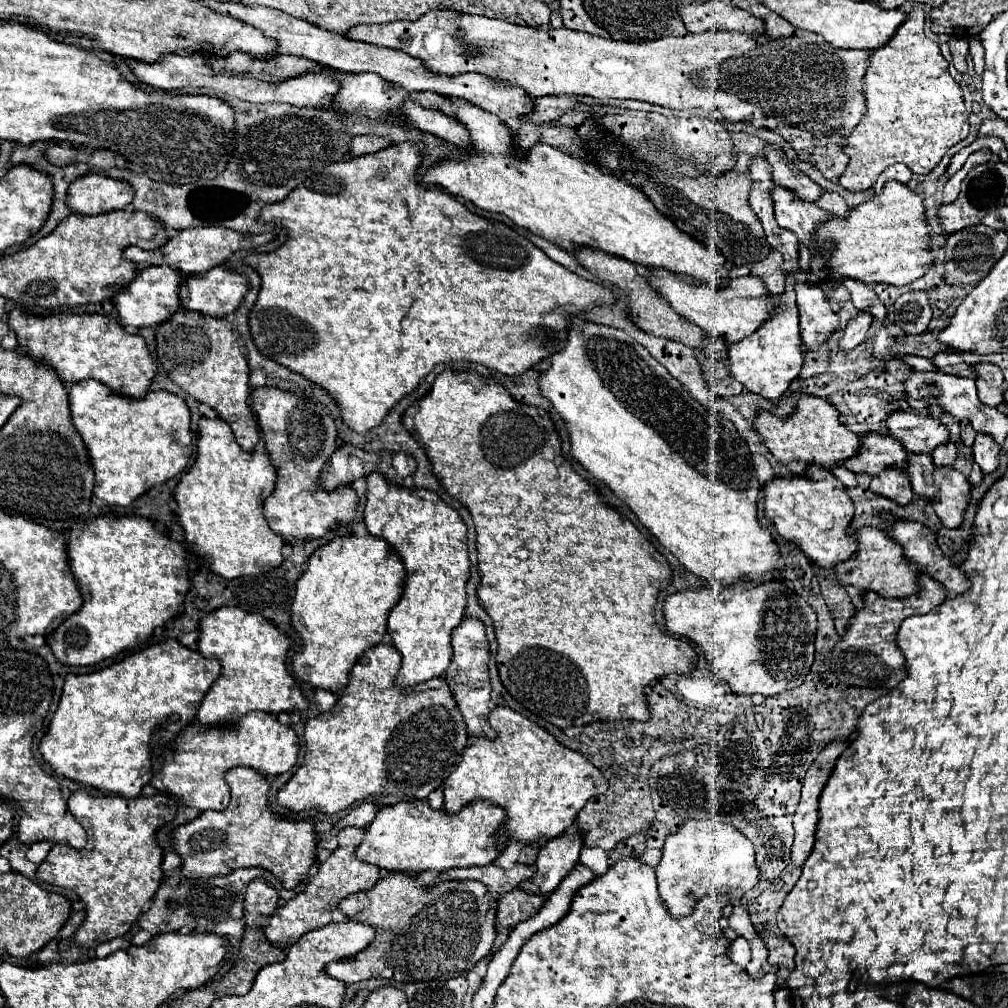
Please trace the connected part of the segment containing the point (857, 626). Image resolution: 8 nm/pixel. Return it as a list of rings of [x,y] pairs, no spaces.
[[[927,574],[919,576],[919,584],[919,594],[913,594],[909,598],[883,598],[875,592],[867,592],[863,598],[865,606],[857,610],[857,616],[851,620],[845,636],[841,636],[835,644],[833,654],[825,654],[825,672],[809,672],[809,676],[827,678],[833,680],[833,684],[845,684],[845,688],[857,688],[861,692],[875,692],[877,698],[887,696],[893,688],[897,688],[897,684],[907,676],[903,652],[897,648],[895,642],[901,622],[913,614],[929,614],[947,598],[947,590],[943,588],[943,584],[929,578]]]

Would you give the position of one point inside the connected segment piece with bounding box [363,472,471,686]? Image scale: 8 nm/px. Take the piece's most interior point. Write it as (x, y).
(429, 536)

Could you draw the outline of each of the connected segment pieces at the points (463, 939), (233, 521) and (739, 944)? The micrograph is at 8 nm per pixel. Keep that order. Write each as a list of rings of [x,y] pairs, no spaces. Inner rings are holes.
[[[401,872],[387,874],[371,890],[347,896],[339,908],[347,918],[367,922],[377,930],[369,948],[351,960],[331,962],[327,966],[327,974],[345,984],[371,978],[395,982],[457,978],[491,952],[497,934],[497,896],[477,880],[441,882],[431,888],[417,876]]]
[[[203,416],[199,420],[195,464],[179,480],[175,500],[187,544],[195,554],[207,560],[215,574],[233,580],[281,566],[281,548],[285,542],[269,528],[263,516],[263,502],[273,490],[275,468],[269,454],[241,450],[225,420]]]
[[[745,938],[733,940],[727,948],[727,956],[731,958],[731,962],[745,969],[751,958],[750,943]]]

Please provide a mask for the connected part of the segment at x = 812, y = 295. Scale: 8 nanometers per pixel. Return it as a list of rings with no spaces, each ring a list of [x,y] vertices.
[[[797,284],[797,308],[801,316],[801,338],[809,350],[819,348],[839,328],[839,316],[831,310],[827,296],[819,286]]]

